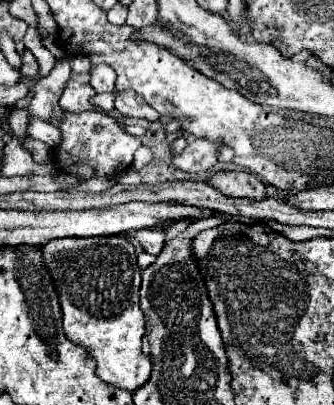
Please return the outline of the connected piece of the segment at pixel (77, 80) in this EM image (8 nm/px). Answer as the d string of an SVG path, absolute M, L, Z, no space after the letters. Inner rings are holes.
M81 72L81 74L73 74L67 82L67 88L63 92L63 106L69 112L83 112L83 110L97 110L97 106L93 106L89 100L95 94L95 90L89 84L89 74Z

